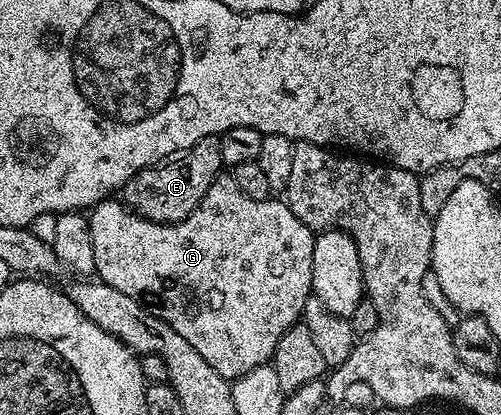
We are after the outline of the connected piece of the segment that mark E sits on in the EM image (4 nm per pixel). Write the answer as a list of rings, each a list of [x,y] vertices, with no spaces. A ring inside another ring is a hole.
[[[210,135],[178,157],[158,164],[154,170],[139,171],[121,188],[121,199],[136,216],[150,223],[179,223],[201,205],[201,197],[209,193],[209,185],[223,170],[219,136]]]

